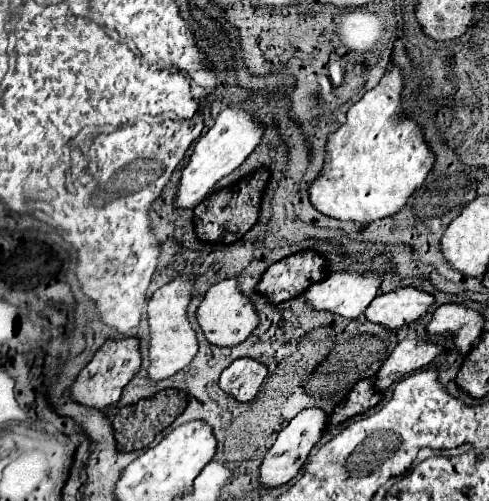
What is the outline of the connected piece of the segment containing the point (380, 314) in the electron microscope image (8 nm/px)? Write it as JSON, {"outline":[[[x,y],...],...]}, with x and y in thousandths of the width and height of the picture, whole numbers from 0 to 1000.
{"outline":[[[816,575],[771,591],[746,619],[755,643],[779,647],[787,659],[816,659],[849,643],[885,603],[885,591],[853,575]]]}

